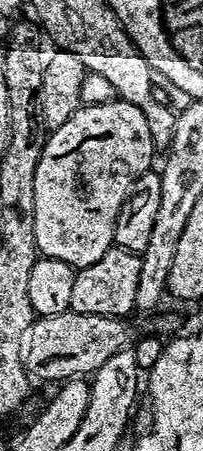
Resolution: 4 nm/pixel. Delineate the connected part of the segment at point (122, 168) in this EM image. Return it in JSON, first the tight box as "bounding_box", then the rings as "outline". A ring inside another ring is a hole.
{"bounding_box":[36,98,156,270],"outline":[[[115,98],[103,104],[83,104],[76,110],[76,114],[68,118],[68,122],[64,122],[64,126],[53,129],[45,137],[40,154],[40,166],[36,166],[36,246],[39,253],[43,257],[51,256],[60,262],[69,264],[75,270],[92,266],[92,262],[104,258],[104,254],[114,244],[116,214],[120,214],[120,206],[124,206],[124,198],[128,198],[136,178],[140,178],[140,174],[151,171],[153,164],[150,163],[153,162],[154,155],[156,155],[156,149],[152,142],[152,134],[148,130],[148,118],[144,118],[140,106],[127,100]]]}

